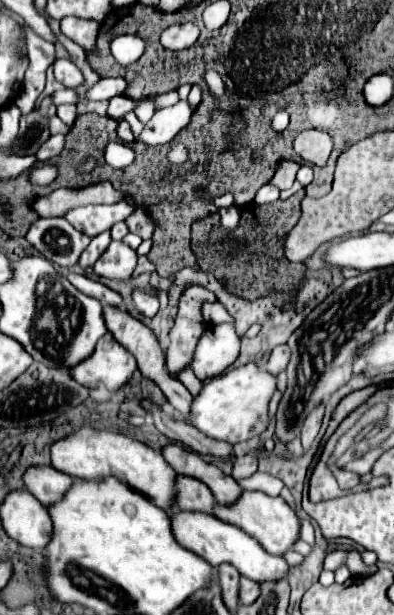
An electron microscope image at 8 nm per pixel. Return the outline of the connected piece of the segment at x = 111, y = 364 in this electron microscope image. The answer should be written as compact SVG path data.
M106 333L98 341L94 353L70 369L70 375L88 389L106 387L108 391L118 391L130 383L136 369L136 357L132 357L128 349L124 349L110 333Z

